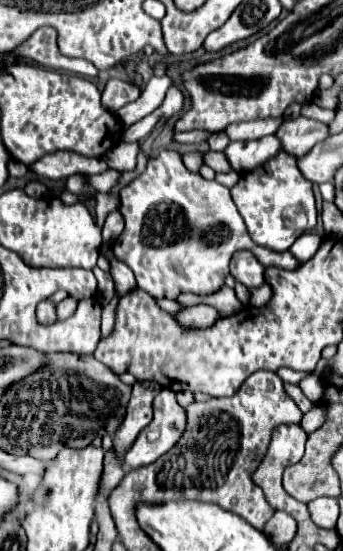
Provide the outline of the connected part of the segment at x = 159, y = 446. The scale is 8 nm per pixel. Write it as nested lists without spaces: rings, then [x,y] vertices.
[[[163,388],[153,402],[153,420],[151,424],[137,436],[133,446],[125,454],[125,468],[135,470],[137,466],[153,464],[165,452],[169,452],[185,432],[187,414],[185,408],[177,402],[175,392]]]

